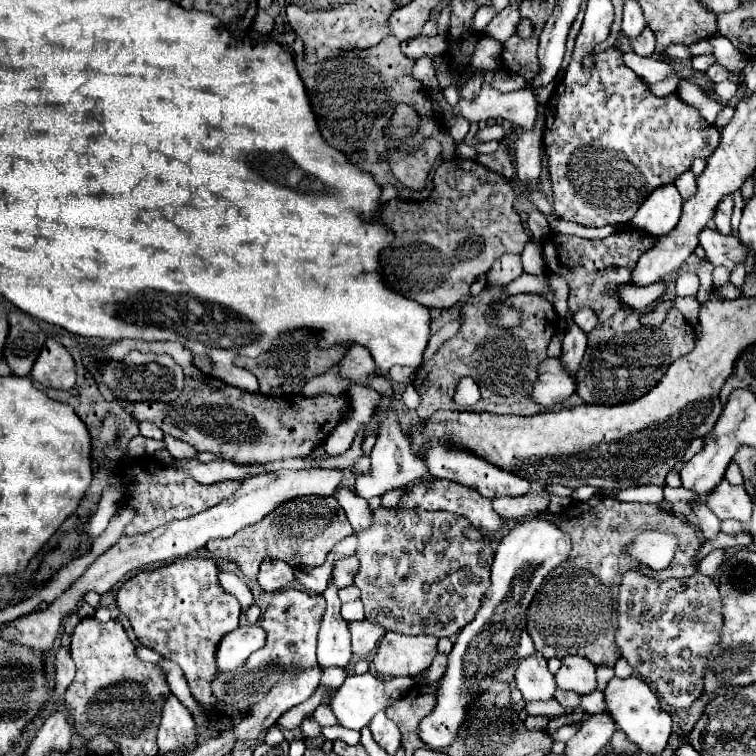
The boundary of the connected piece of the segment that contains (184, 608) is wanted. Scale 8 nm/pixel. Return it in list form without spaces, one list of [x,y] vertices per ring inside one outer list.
[[[188,556],[188,558],[180,558],[172,564],[160,566],[150,572],[138,572],[134,578],[126,580],[124,586],[116,594],[118,610],[130,620],[142,646],[152,648],[154,652],[162,654],[164,658],[170,658],[172,662],[176,662],[184,670],[192,696],[204,706],[208,706],[208,704],[214,706],[210,682],[218,674],[218,668],[214,662],[216,646],[226,632],[238,628],[238,620],[240,620],[240,604],[232,594],[228,594],[220,586],[218,574],[220,574],[220,570],[216,566],[216,560],[202,558],[202,556],[196,556],[196,558]]]

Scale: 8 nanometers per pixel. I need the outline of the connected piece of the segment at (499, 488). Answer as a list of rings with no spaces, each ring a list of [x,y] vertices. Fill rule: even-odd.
[[[434,440],[426,444],[426,458],[424,462],[430,468],[430,474],[434,478],[444,478],[450,482],[460,482],[464,486],[476,486],[480,490],[480,494],[484,494],[484,498],[492,500],[492,498],[500,498],[500,496],[524,496],[530,490],[530,482],[524,478],[518,478],[516,474],[510,474],[506,470],[500,470],[488,462],[484,462],[482,458],[476,458],[470,452],[464,450],[456,450],[452,446],[448,446],[448,442],[444,440]]]

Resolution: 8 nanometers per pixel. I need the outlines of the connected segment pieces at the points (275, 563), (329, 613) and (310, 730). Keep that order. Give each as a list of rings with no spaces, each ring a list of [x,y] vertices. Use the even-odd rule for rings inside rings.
[[[264,560],[260,566],[258,582],[266,592],[276,592],[290,586],[294,580],[294,568],[282,560]]]
[[[332,582],[328,584],[324,598],[328,602],[326,614],[322,618],[322,628],[318,634],[318,664],[322,668],[338,666],[346,668],[352,660],[350,654],[350,632],[346,626],[346,620],[340,616],[342,602],[338,600],[336,586]]]
[[[306,716],[306,718],[304,718],[304,722],[302,722],[300,730],[302,730],[308,738],[316,738],[316,736],[320,734],[320,726],[314,722],[314,718],[312,718],[312,716]]]

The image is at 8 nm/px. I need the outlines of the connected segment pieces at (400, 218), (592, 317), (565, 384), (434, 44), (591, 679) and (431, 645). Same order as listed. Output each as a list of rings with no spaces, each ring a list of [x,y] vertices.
[[[456,158],[456,160],[442,162],[442,164],[438,166],[438,170],[434,172],[434,190],[432,190],[432,196],[428,196],[428,200],[424,200],[424,202],[420,202],[420,204],[414,204],[414,202],[388,202],[388,204],[384,204],[384,206],[380,208],[380,212],[378,212],[378,222],[384,224],[384,226],[388,226],[388,228],[392,230],[392,234],[394,234],[394,242],[380,252],[380,266],[382,266],[384,282],[386,282],[392,290],[396,290],[398,294],[404,294],[406,298],[410,298],[410,300],[414,300],[414,302],[418,302],[418,304],[422,304],[422,306],[426,306],[426,308],[430,308],[430,310],[432,310],[432,308],[444,310],[444,308],[456,306],[456,304],[460,302],[460,298],[464,298],[464,296],[468,294],[472,282],[474,282],[480,274],[488,274],[488,270],[492,268],[492,264],[494,264],[500,256],[504,256],[504,254],[518,254],[518,256],[520,256],[522,250],[524,250],[524,246],[530,242],[530,234],[524,230],[522,220],[520,220],[520,216],[516,214],[512,202],[514,202],[514,190],[512,190],[512,182],[510,182],[508,178],[504,178],[504,176],[500,176],[500,174],[488,170],[488,168],[482,168],[478,162],[472,162],[472,160]]]
[[[580,308],[580,310],[574,314],[574,322],[588,334],[588,332],[592,332],[592,330],[596,328],[596,314],[594,314],[594,310],[590,310],[590,308]]]
[[[548,358],[540,364],[538,380],[534,384],[532,398],[542,406],[558,406],[576,392],[574,378],[560,366],[558,358]]]
[[[446,6],[438,19],[437,27],[439,29],[438,36],[434,38],[414,38],[410,42],[404,42],[402,44],[402,52],[406,58],[410,60],[420,60],[422,56],[428,56],[428,58],[436,58],[436,56],[442,56],[446,50],[448,50],[448,31],[450,24],[450,9]]]
[[[564,656],[554,678],[562,690],[574,690],[576,694],[590,694],[596,690],[596,666],[582,656]]]
[[[388,632],[372,658],[372,664],[382,676],[418,676],[438,654],[438,638],[430,634],[406,636]]]

